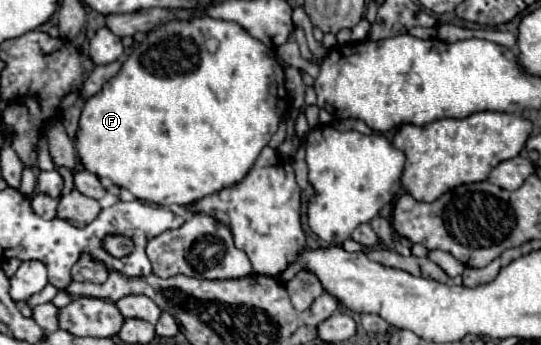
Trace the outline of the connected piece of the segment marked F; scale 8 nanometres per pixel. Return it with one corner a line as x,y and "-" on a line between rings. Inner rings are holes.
202,16
192,22
174,20
170,24
162,24
162,26
154,28
152,32
148,32
148,38
142,44
134,46
132,54
126,58
120,72
110,82
106,82
106,86
102,86
102,90
98,94
90,96
84,102
74,146
76,146
80,162
84,164
84,168
88,172
96,174
98,178
110,178
120,188
128,188
134,194
134,198
148,200
148,202
162,204
162,206
170,206
170,204
186,206
204,196
210,196
226,186
240,182
246,176
246,172
250,170
250,166
256,162
260,150
270,142
270,138
276,132
278,122
284,118
284,112
288,106
290,106
290,98
288,98
288,92
284,86
284,70
278,64
274,52
268,46
264,46
262,42
258,42
256,38
252,38
242,26
238,26
234,22
214,20
210,16
-
208,38
218,38
218,42
220,42
218,52
208,52
204,48
204,42

